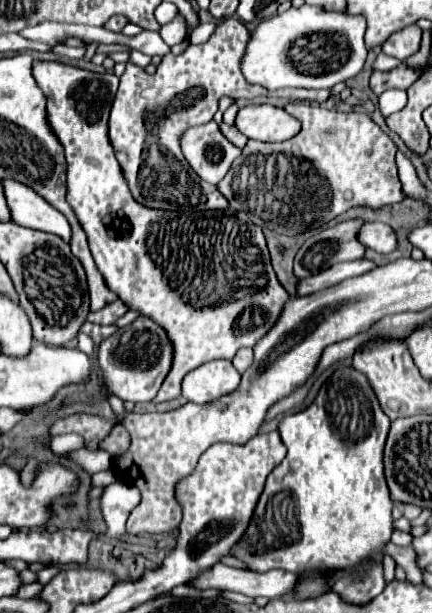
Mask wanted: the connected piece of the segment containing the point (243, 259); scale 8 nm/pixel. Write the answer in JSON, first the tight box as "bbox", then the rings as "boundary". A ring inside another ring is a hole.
{"bbox":[33,60,289,404],"boundary":[[[35,60],[33,76],[47,98],[49,124],[65,148],[67,202],[87,232],[91,254],[105,278],[105,284],[115,290],[115,294],[133,310],[139,310],[141,314],[157,320],[157,324],[165,326],[169,338],[173,338],[173,368],[153,402],[159,404],[175,400],[181,396],[181,382],[187,372],[209,360],[231,360],[241,348],[253,348],[279,320],[285,302],[289,300],[289,292],[277,280],[265,246],[265,236],[261,228],[255,226],[245,214],[231,208],[185,214],[173,210],[153,210],[139,204],[131,196],[121,164],[115,158],[107,126],[111,104],[119,86],[119,78],[115,74],[95,74],[59,62]]]}

